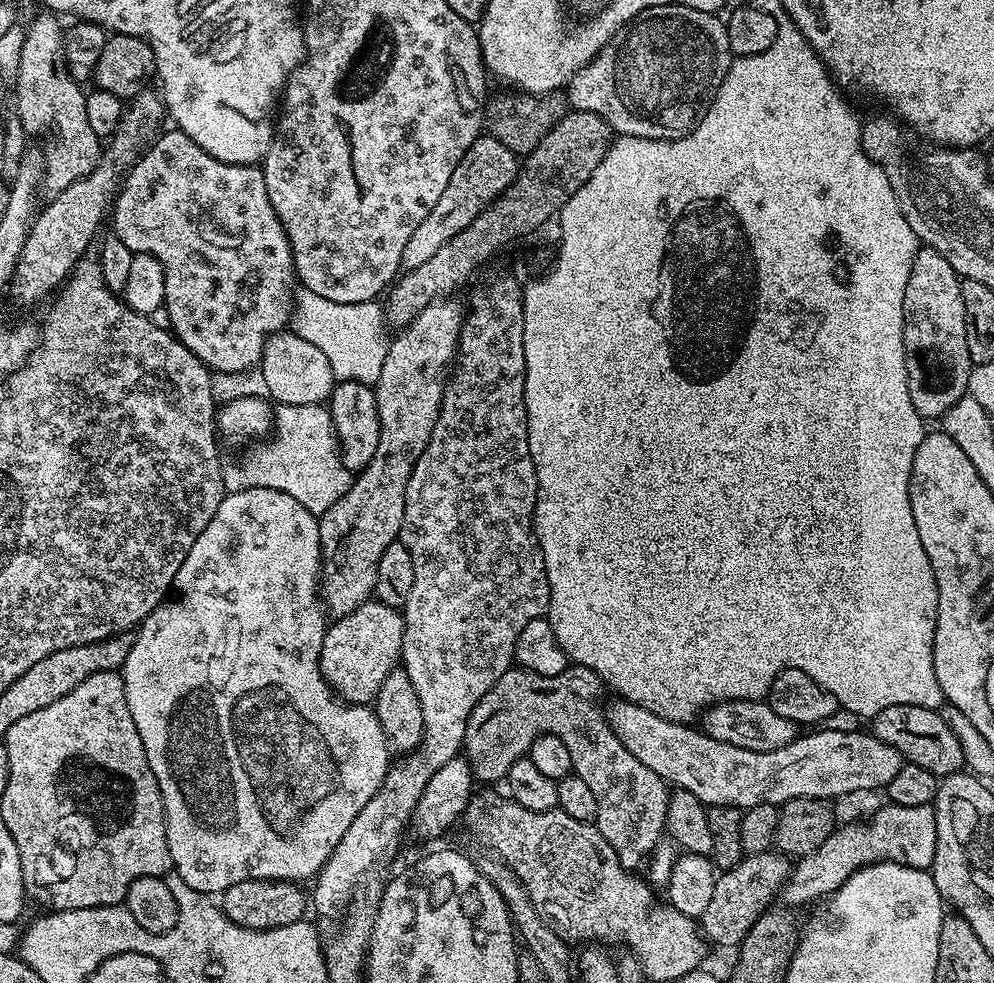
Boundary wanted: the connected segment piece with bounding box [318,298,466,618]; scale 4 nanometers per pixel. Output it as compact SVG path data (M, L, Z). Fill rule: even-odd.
M445 298L430 302L414 322L399 329L391 337L386 350L386 363L382 366L382 374L378 374L378 382L374 386L380 433L378 446L374 450L374 458L370 458L370 466L366 466L353 479L350 490L319 516L320 522L320 598L324 611L329 617L339 618L358 610L367 600L373 599L378 582L378 558L382 558L382 550L386 546L397 543L400 527L404 521L406 506L406 486L410 482L410 474L422 454L422 450L430 442L430 434L434 434L434 422L438 422L440 407L444 401L444 390L450 379L456 353L460 346L460 325L464 323L465 305L460 305L456 298Z

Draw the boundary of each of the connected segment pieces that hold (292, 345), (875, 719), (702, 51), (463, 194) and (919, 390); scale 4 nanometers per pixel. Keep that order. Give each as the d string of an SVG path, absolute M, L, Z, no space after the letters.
M291 330L275 332L267 339L263 358L258 366L262 380L275 402L284 405L312 405L325 403L335 388L335 376L326 354Z
M903 704L902 706L886 706L878 715L871 717L870 731L886 746L894 746L898 754L907 763L922 766L922 770L930 770L937 778L952 776L961 771L964 765L964 748L956 737L956 732L939 716L937 709L922 704Z
M670 2L666 6L648 8L619 28L611 42L567 85L566 100L575 111L589 111L601 116L612 127L613 133L677 140L696 129L722 86L733 59L728 30L719 15Z
M481 134L470 146L470 150L462 154L462 162L454 166L454 174L450 174L450 183L446 185L446 190L442 190L438 206L434 206L434 210L422 218L422 226L410 234L406 250L402 250L401 269L409 272L422 266L422 262L434 258L434 254L438 254L438 250L442 250L450 238L462 234L462 230L466 230L466 226L470 226L470 222L474 222L482 210L486 210L489 204L496 201L497 196L502 195L516 181L517 171L518 156L491 134Z
M924 246L917 251L910 270L910 278L906 282L906 294L904 295L904 353L906 354L906 370L908 371L908 385L910 386L910 402L914 402L914 410L918 410L918 414L928 422L932 422L935 416L936 419L944 417L946 410L950 410L950 406L954 406L954 402L958 402L965 396L968 391L968 375L971 374L974 367L966 346L966 306L962 306L961 279L961 276L954 270L954 266L950 266L950 262L946 262L946 258L942 258L942 254L938 254L934 249Z

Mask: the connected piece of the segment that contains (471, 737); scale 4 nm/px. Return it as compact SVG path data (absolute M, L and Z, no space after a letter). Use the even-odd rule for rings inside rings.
M513 666L474 706L462 752L477 781L503 781L510 766L527 757L534 738L544 734L562 738L570 750L573 773L590 786L598 801L596 829L615 850L620 865L636 870L665 835L670 788L618 742L602 704L600 708L600 688L602 681L592 668L569 666L557 676L543 676Z

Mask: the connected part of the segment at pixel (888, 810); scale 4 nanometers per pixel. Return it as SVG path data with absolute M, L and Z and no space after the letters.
M891 802L885 803L885 808L880 808L865 824L848 824L845 828L837 827L832 831L825 842L813 853L799 857L794 867L789 871L788 881L780 890L779 899L785 905L808 904L811 900L827 897L839 890L845 881L853 874L868 864L905 864L911 868L931 869L934 862L934 850L938 842L938 826L936 825L936 809L932 804L926 806L898 806Z

